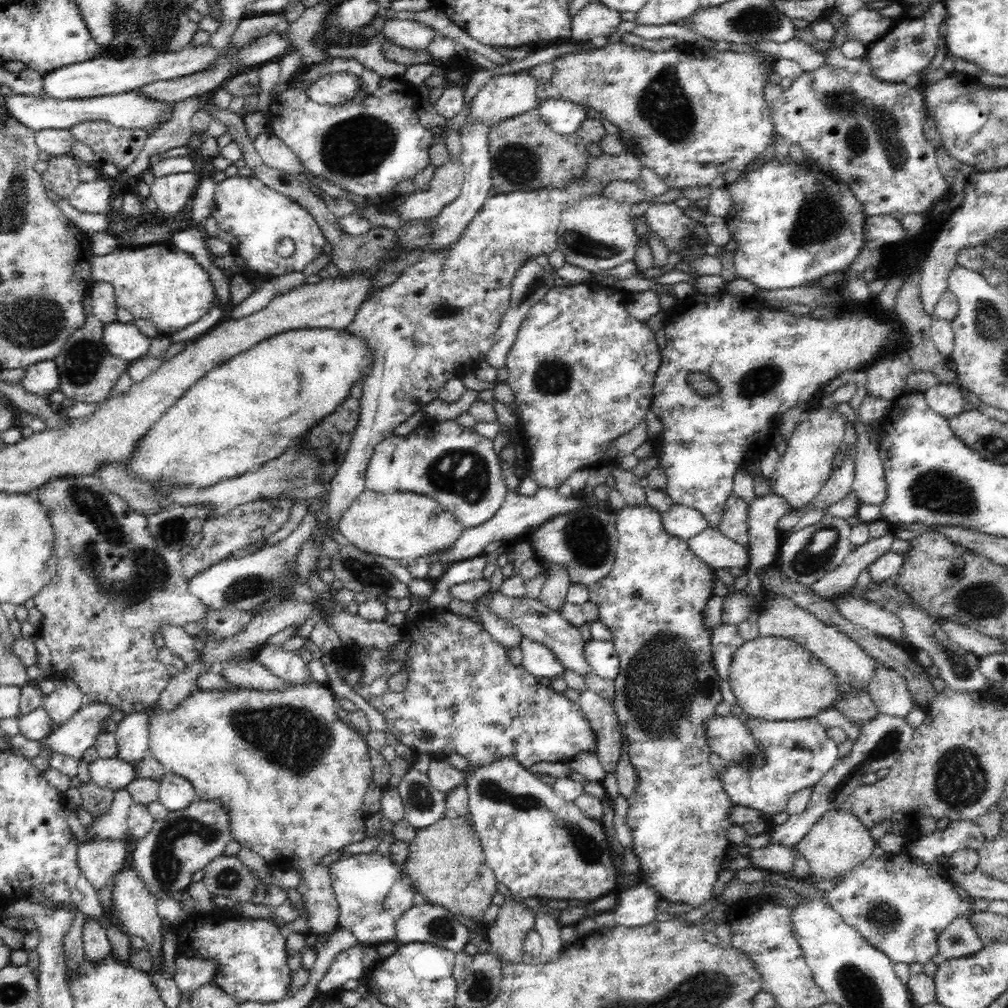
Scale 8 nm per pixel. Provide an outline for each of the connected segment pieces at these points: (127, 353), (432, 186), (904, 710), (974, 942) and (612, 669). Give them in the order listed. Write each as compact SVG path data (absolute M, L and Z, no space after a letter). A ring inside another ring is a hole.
M117 321L104 326L103 342L110 354L130 363L148 352L151 338L144 336L131 321Z
M461 157L459 161L453 161L450 159L447 163L436 167L436 172L434 172L434 176L432 176L432 180L430 180L430 184L428 184L428 188L426 188L426 190L415 190L412 192L412 194L408 195L405 198L405 201L400 206L397 206L393 212L399 216L402 216L402 218L407 221L433 219L447 204L454 202L454 200L458 198L464 181L465 170L461 165Z
M874 660L874 663L876 670L866 686L866 691L870 693L878 712L906 718L914 706L906 679L895 670L886 668L881 662Z
M964 914L958 916L938 935L938 953L943 960L970 956L984 946L968 917Z
M592 637L584 645L584 658L592 667L593 673L600 678L616 678L619 673L620 661L613 641L603 641Z

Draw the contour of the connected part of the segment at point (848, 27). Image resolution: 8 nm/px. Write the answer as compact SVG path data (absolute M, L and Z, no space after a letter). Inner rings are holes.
M866 2L849 19L842 19L847 39L859 40L868 48L889 33L898 19L881 17L878 15L879 10L866 9L865 5Z

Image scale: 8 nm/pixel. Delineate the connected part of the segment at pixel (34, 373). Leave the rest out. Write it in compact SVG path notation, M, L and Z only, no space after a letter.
M45 360L28 366L20 383L31 394L50 397L50 394L58 391L60 386L60 371L56 361Z

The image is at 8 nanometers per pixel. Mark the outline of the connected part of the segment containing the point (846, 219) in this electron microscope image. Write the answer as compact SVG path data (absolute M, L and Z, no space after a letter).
M790 156L784 162L780 162L774 157L764 164L760 164L753 171L743 172L737 181L726 184L726 189L730 191L732 197L732 208L726 214L725 221L731 233L731 238L737 242L737 248L733 251L737 278L746 278L746 281L754 284L758 289L764 290L766 295L774 290L794 289L803 286L803 284L812 284L828 274L838 273L849 268L866 242L864 234L866 214L862 203L852 194L845 182L840 182L833 174L824 174L820 167L813 164L809 158L807 158L804 165L797 165Z

